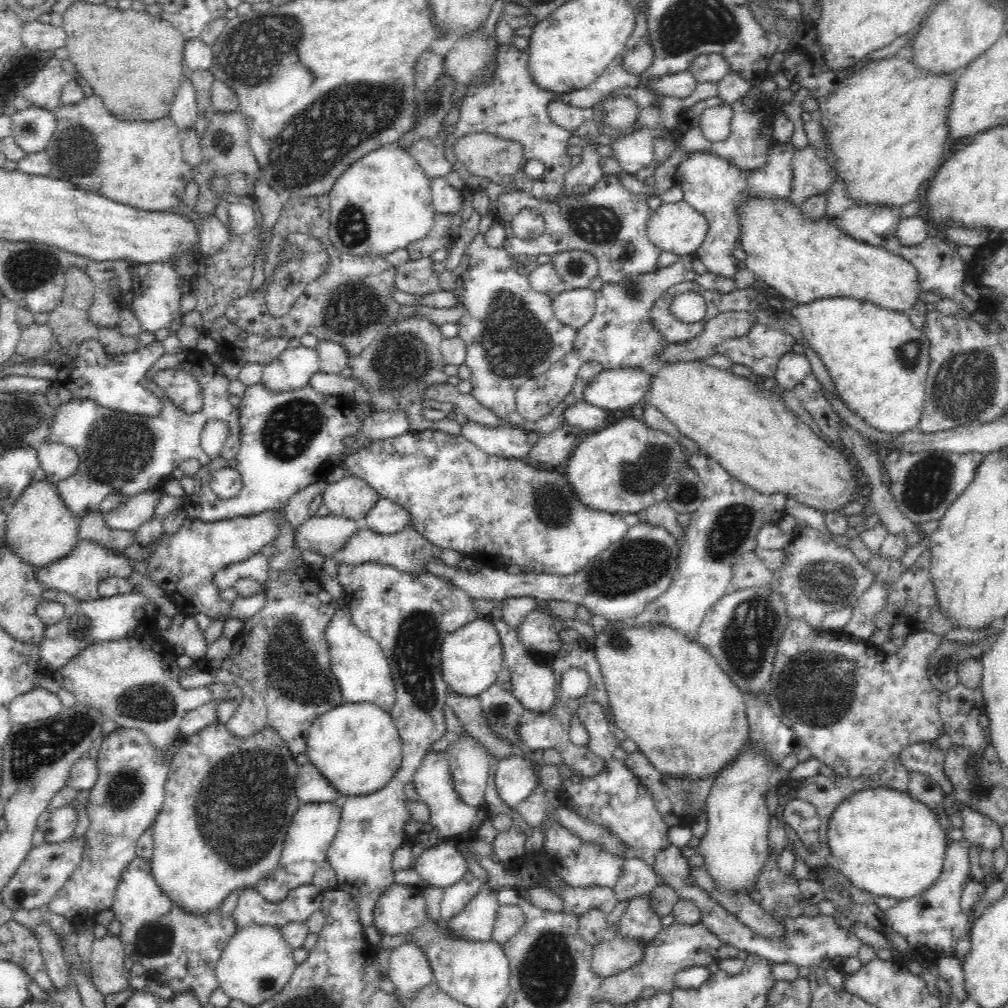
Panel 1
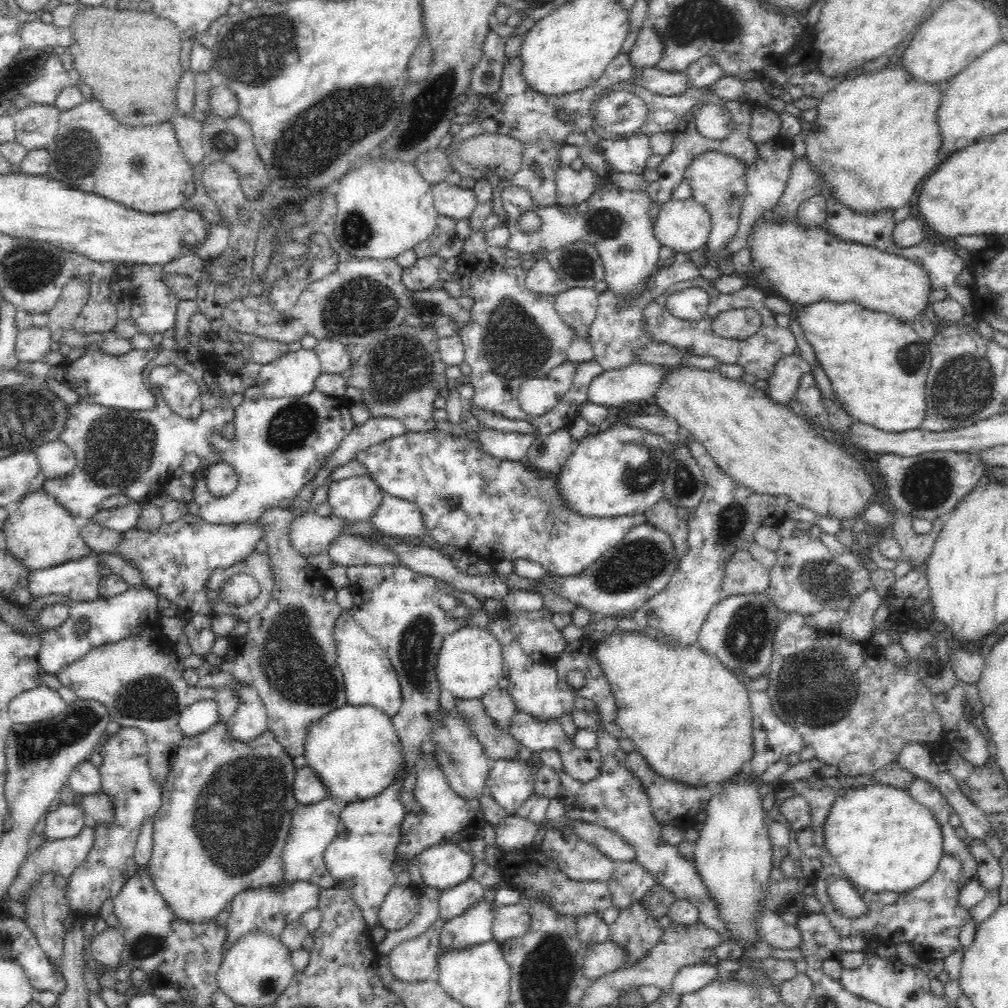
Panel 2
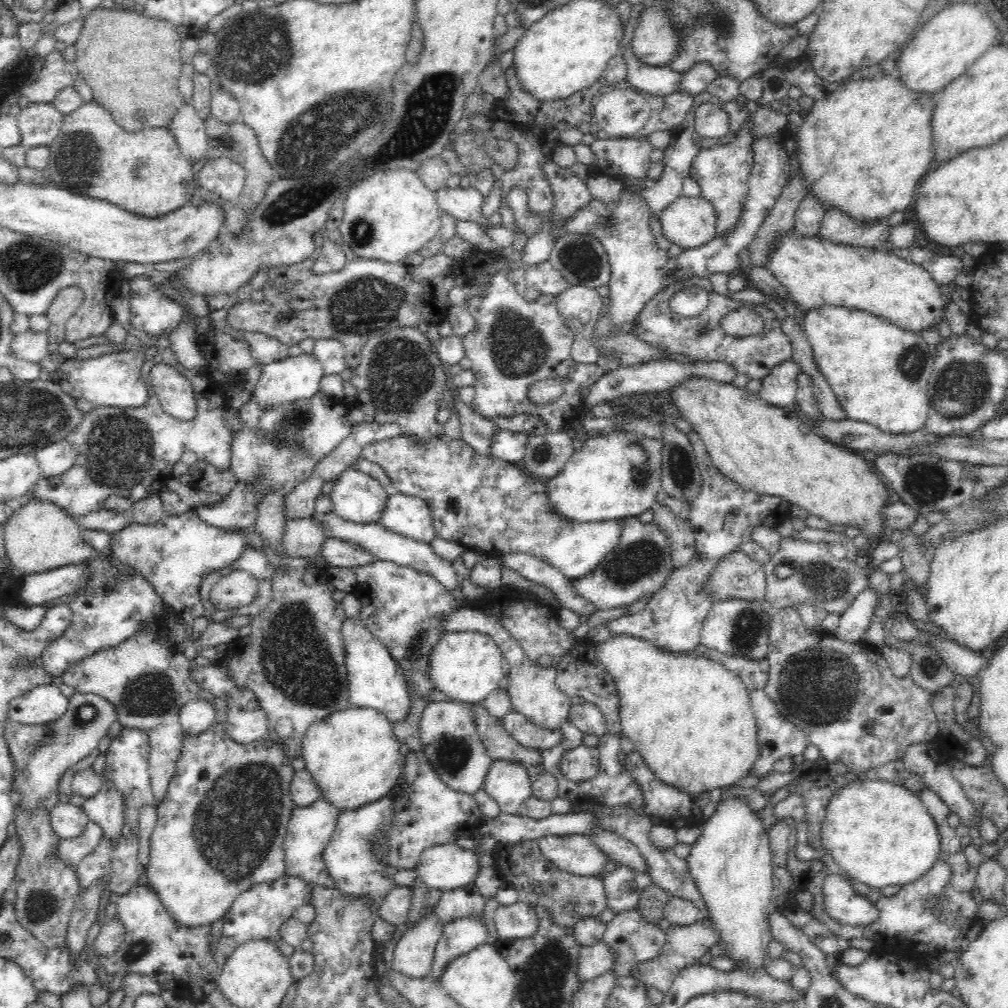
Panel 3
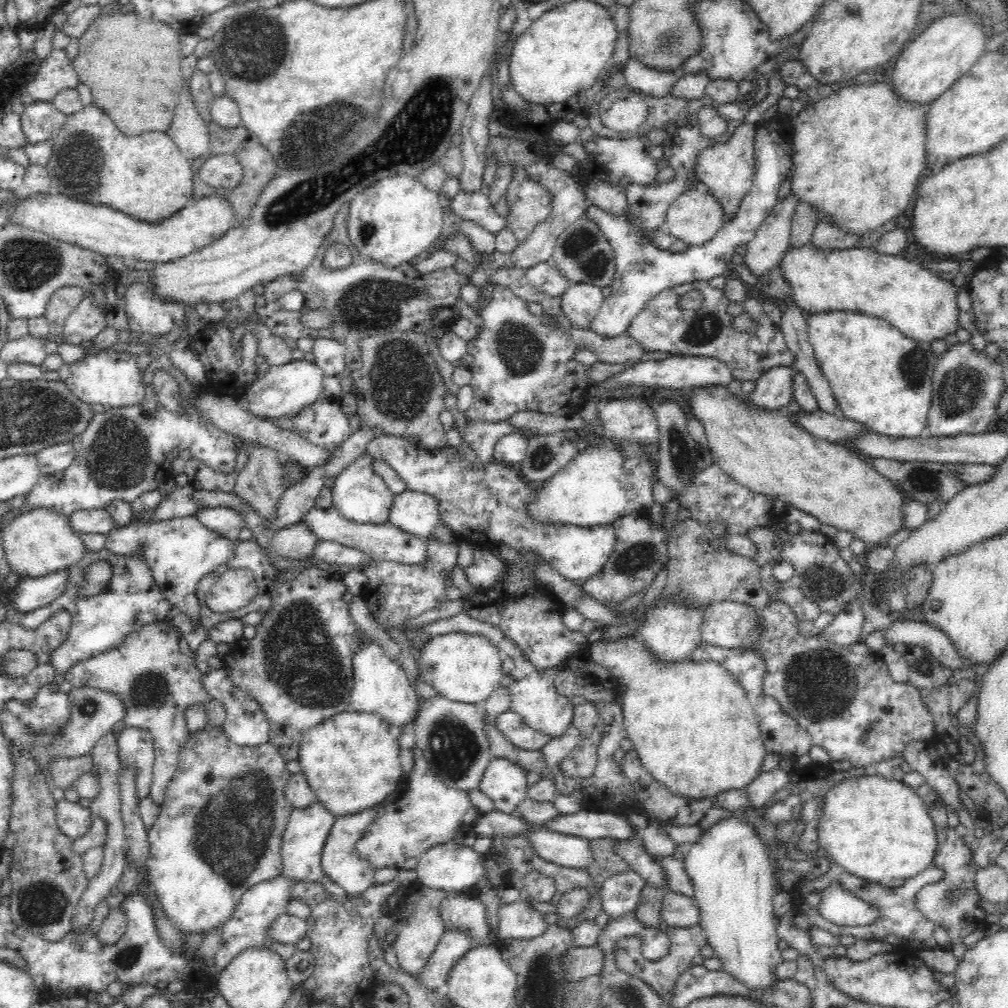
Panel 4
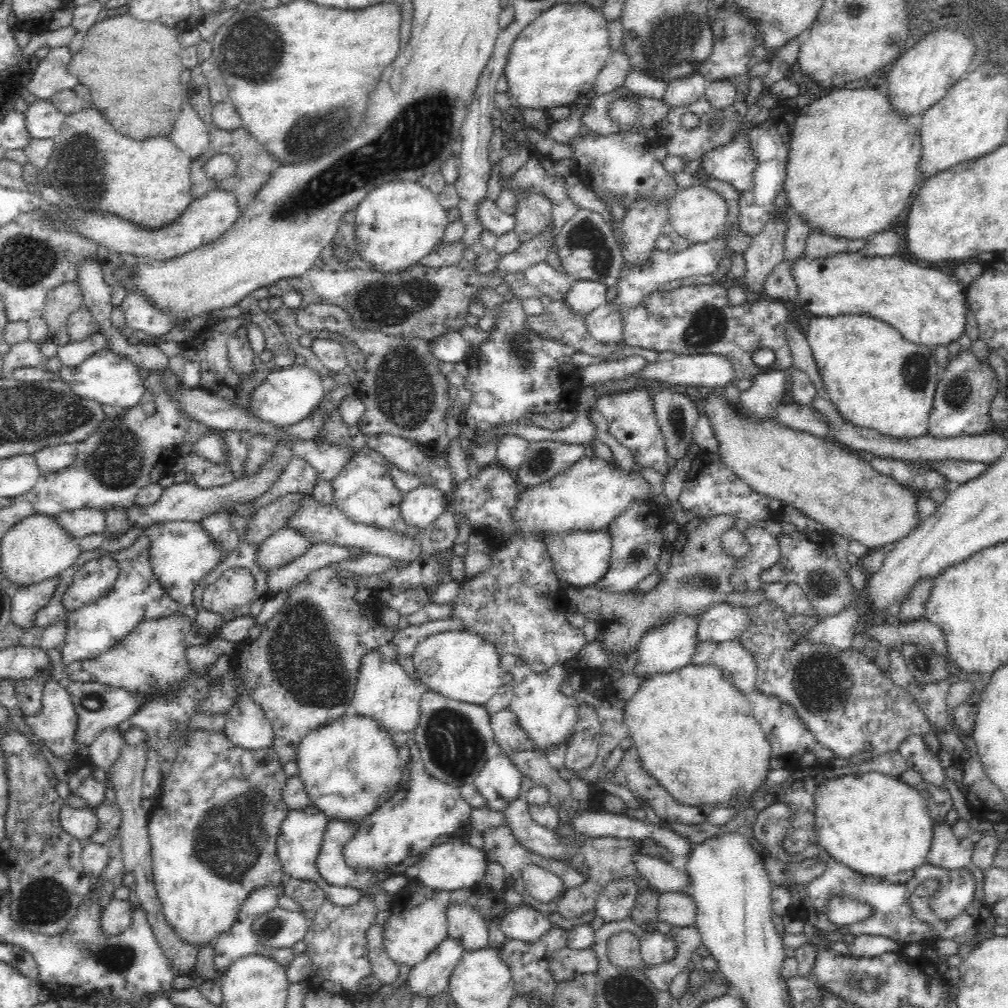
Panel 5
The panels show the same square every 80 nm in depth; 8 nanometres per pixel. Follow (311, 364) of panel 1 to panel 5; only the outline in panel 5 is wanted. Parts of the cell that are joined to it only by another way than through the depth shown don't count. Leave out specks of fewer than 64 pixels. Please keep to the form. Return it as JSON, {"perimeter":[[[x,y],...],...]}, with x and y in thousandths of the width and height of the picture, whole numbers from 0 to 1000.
{"perimeter":[[[292,360],[288,363],[276,364],[248,387],[246,407],[260,418],[268,419],[283,425],[303,417],[317,401],[319,395],[318,371],[305,362]]]}

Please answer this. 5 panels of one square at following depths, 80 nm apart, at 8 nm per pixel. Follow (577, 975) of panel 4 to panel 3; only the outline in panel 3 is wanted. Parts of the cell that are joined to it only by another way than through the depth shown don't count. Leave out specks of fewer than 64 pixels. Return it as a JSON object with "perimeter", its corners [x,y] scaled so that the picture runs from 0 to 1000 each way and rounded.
{"perimeter":[[[598,933],[578,938],[573,949],[573,972],[578,975],[605,963],[609,953],[609,943]]]}

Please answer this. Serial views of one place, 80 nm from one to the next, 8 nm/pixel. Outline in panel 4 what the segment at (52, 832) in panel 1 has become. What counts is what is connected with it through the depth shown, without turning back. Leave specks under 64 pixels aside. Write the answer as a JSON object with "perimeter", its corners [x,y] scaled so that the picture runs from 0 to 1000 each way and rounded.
{"perimeter":[[[60,794],[55,803],[58,822],[69,832],[85,827],[90,819],[91,809],[84,796],[67,796]]]}

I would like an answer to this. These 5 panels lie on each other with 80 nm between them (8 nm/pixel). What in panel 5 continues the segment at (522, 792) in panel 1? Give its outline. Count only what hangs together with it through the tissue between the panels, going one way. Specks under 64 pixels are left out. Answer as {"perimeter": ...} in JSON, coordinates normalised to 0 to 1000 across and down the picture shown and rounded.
{"perimeter":[[[498,747],[486,752],[480,762],[476,764],[472,772],[471,782],[474,787],[482,793],[484,803],[499,806],[504,802],[504,797],[510,796],[518,788],[518,767],[504,752]]]}

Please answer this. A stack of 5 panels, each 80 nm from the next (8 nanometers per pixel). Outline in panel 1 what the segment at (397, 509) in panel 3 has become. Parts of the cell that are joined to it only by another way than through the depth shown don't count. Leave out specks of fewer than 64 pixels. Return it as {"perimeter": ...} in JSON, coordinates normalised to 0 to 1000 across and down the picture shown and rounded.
{"perimeter":[[[376,493],[363,508],[358,521],[375,530],[391,530],[406,521],[403,505],[389,497]]]}

